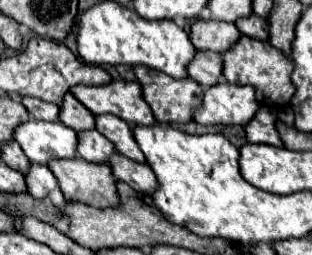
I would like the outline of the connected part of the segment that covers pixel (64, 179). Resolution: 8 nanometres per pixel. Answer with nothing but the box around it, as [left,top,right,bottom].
[48,157,118,207]

